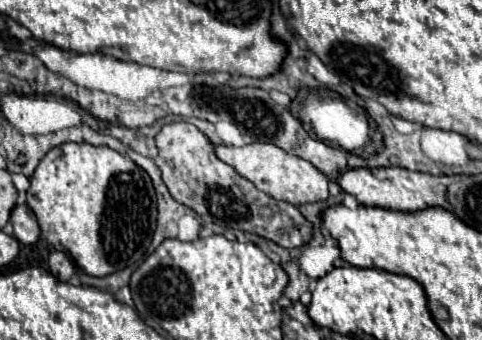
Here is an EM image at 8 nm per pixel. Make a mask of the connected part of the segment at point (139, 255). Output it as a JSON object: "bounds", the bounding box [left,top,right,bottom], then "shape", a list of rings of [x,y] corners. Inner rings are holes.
{"bounds":[27,143,157,277],"shape":[[[63,143],[53,147],[41,159],[31,177],[27,205],[37,215],[41,237],[57,251],[65,251],[79,271],[93,277],[111,275],[143,259],[147,247],[151,245],[157,219],[155,189],[145,169],[137,167],[129,157],[123,157],[109,147],[95,147],[89,143]]]}

